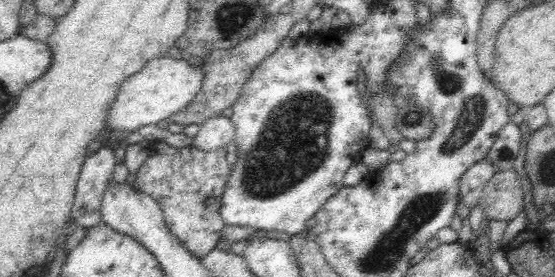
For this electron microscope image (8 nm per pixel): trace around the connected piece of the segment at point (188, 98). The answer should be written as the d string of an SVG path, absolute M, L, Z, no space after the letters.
M170 56L150 60L140 72L129 76L122 83L120 92L108 111L106 136L118 132L126 137L144 126L157 125L161 120L167 120L169 116L180 112L194 100L202 86L202 80L204 80L204 69L200 62L194 66L184 59L174 60Z

